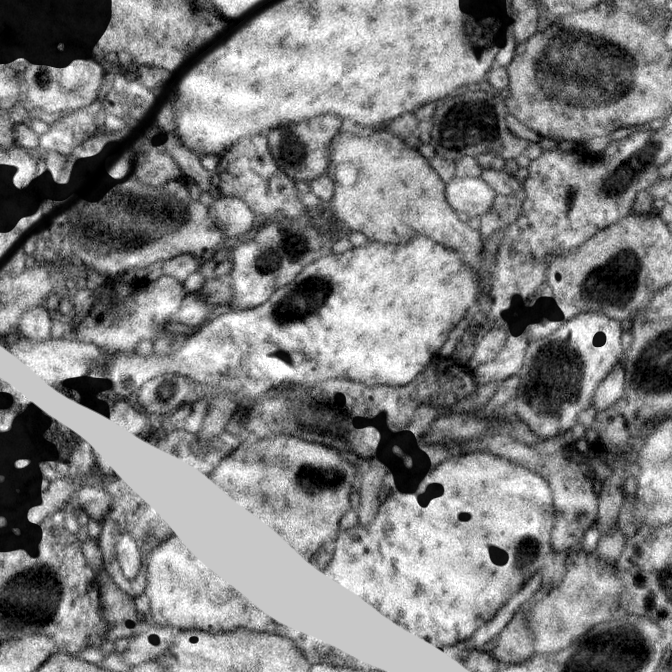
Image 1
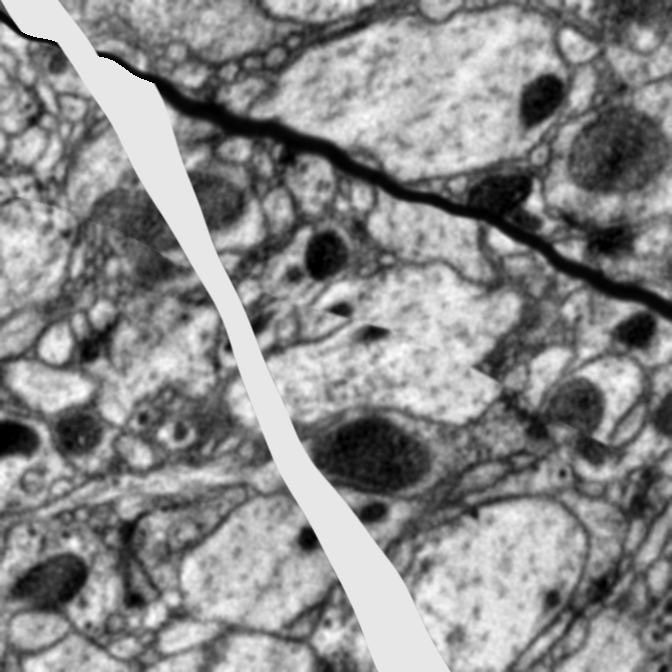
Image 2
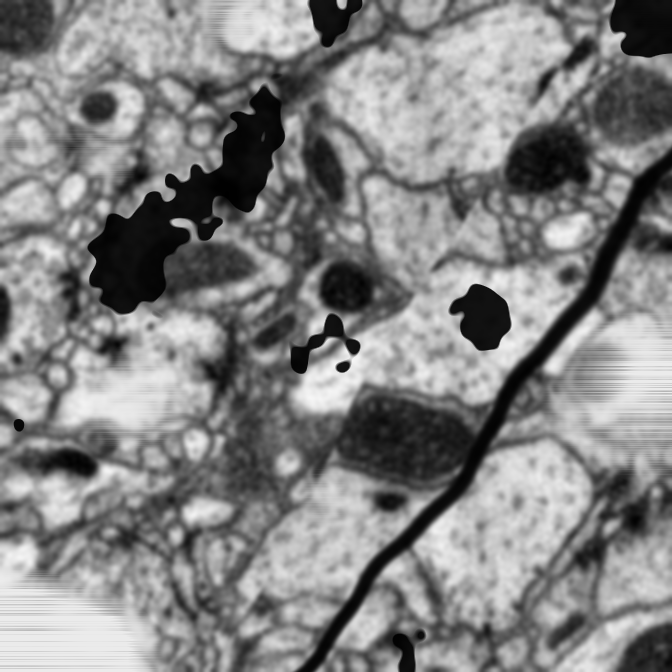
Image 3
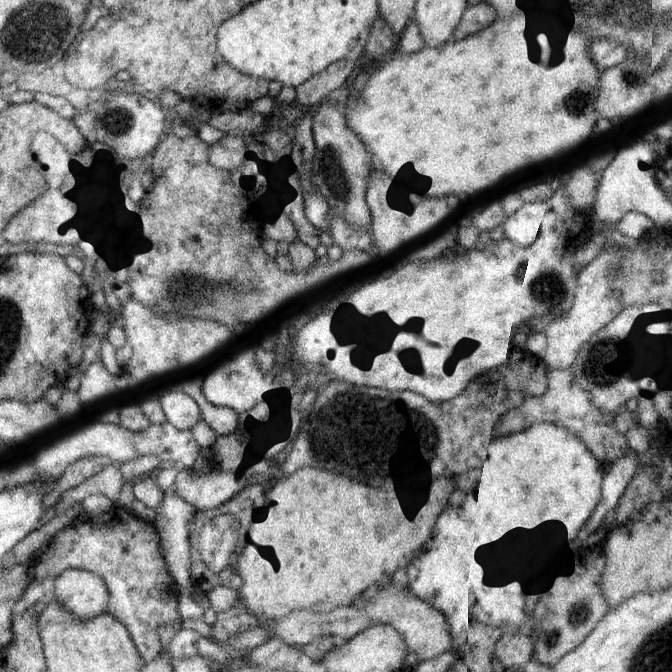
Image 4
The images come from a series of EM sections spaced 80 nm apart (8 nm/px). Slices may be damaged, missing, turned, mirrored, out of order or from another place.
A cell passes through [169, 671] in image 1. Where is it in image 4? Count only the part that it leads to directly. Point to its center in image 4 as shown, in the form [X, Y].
[379, 651]

